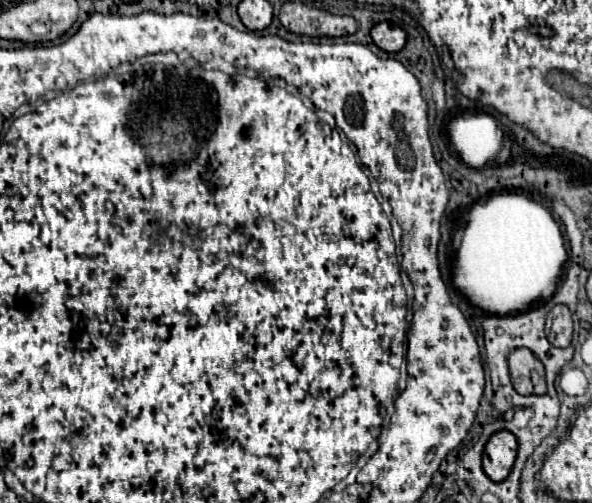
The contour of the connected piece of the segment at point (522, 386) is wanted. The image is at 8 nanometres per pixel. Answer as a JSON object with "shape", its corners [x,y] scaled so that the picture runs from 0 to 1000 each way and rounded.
{"shape":[[[870,692],[860,704],[860,744],[877,783],[921,783],[921,736],[904,704],[890,692]]]}

